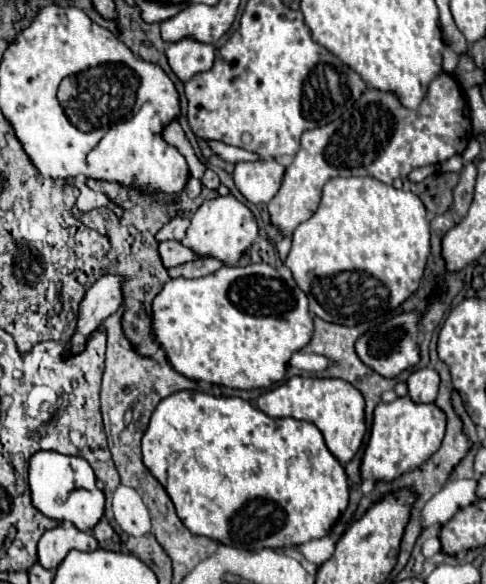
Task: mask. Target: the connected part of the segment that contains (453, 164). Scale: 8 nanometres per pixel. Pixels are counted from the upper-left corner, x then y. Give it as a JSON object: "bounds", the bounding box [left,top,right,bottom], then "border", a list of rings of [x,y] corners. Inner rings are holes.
{"bounds":[439,155,464,172],"border":[[[455,155],[439,164],[441,172],[460,172],[464,167],[464,161],[461,155]]]}

